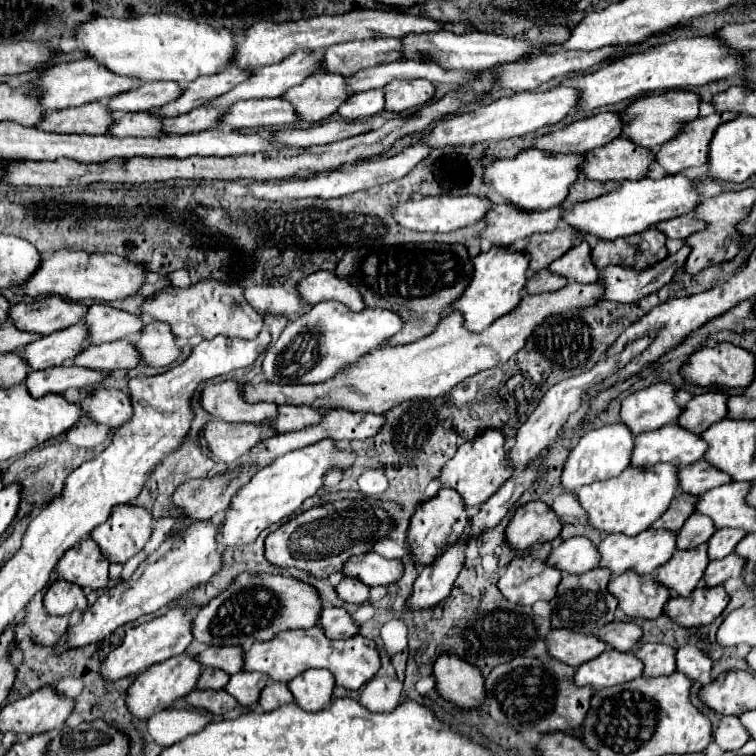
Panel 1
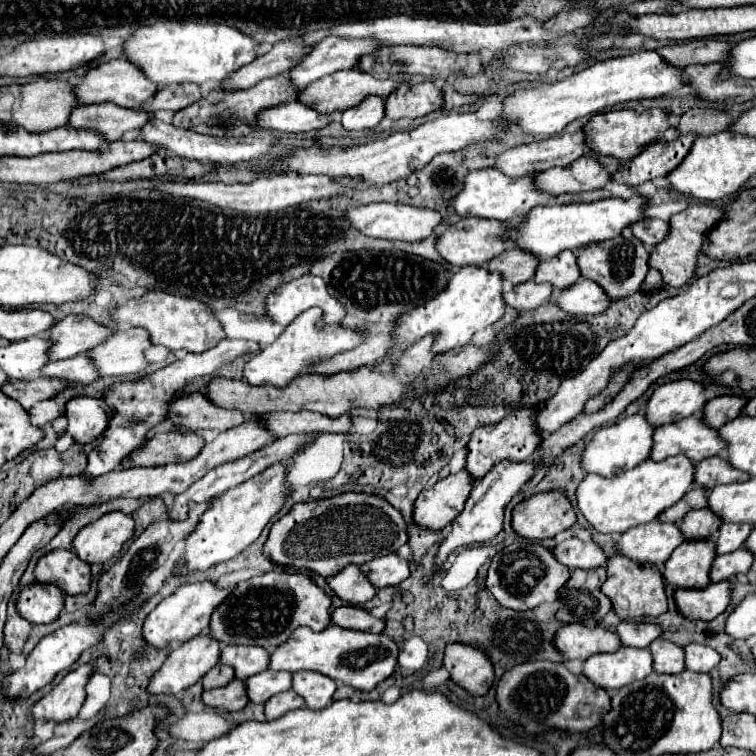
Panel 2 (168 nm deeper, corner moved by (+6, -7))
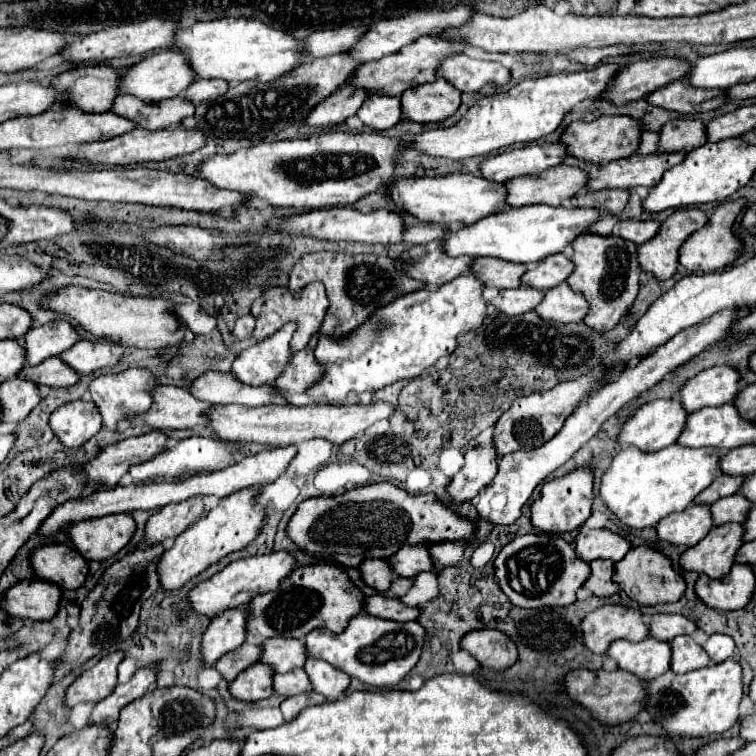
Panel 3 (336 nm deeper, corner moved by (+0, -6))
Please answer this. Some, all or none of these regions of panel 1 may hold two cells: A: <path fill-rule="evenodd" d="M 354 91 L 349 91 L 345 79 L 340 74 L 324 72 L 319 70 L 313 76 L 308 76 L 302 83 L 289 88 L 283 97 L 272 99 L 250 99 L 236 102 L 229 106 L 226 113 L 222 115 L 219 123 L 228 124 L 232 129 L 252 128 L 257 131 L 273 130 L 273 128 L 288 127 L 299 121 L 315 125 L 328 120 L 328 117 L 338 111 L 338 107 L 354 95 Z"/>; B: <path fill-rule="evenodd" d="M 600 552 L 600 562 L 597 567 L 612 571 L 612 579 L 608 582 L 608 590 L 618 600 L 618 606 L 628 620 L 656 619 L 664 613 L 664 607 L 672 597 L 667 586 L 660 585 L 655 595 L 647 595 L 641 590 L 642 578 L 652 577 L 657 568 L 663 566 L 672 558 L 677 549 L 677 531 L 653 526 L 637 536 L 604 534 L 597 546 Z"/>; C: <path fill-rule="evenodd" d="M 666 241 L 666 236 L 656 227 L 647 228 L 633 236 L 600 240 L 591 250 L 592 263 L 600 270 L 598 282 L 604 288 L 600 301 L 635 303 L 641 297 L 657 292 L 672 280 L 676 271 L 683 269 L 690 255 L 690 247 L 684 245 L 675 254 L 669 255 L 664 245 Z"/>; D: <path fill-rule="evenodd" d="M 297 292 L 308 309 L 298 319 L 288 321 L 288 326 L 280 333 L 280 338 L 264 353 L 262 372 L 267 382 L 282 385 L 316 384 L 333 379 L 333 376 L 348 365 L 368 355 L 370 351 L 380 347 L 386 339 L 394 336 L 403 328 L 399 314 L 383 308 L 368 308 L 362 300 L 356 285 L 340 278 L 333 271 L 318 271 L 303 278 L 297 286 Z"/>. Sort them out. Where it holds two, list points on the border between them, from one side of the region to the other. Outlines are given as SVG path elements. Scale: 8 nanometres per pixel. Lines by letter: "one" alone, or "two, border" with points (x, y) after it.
A: two, border (283, 96), (295, 109), (301, 120)
B: two, border (613, 576), (626, 570), (633, 570), (641, 578)
C: two, border (669, 255), (642, 270), (617, 264), (611, 264), (600, 270)
D: two, border (365, 307), (359, 311), (352, 311), (340, 301), (325, 299), (318, 301), (308, 308)

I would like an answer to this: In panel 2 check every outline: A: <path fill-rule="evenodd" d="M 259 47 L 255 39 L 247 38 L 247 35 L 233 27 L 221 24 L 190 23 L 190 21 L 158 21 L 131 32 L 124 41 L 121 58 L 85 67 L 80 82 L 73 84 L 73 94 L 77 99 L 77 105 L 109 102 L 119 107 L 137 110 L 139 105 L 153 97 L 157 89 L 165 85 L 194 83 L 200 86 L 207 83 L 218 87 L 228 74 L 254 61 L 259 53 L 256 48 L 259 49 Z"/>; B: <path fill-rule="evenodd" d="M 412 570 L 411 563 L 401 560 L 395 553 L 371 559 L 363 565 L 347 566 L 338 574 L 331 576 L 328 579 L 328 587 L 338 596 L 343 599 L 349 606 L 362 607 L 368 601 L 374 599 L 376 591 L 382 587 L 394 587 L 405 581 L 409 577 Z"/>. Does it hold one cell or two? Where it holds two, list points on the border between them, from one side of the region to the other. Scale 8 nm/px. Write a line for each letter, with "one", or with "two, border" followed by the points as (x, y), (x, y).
A: two, border (121, 58), (124, 57), (131, 62), (158, 88)
B: two, border (359, 566), (359, 570), (377, 589)

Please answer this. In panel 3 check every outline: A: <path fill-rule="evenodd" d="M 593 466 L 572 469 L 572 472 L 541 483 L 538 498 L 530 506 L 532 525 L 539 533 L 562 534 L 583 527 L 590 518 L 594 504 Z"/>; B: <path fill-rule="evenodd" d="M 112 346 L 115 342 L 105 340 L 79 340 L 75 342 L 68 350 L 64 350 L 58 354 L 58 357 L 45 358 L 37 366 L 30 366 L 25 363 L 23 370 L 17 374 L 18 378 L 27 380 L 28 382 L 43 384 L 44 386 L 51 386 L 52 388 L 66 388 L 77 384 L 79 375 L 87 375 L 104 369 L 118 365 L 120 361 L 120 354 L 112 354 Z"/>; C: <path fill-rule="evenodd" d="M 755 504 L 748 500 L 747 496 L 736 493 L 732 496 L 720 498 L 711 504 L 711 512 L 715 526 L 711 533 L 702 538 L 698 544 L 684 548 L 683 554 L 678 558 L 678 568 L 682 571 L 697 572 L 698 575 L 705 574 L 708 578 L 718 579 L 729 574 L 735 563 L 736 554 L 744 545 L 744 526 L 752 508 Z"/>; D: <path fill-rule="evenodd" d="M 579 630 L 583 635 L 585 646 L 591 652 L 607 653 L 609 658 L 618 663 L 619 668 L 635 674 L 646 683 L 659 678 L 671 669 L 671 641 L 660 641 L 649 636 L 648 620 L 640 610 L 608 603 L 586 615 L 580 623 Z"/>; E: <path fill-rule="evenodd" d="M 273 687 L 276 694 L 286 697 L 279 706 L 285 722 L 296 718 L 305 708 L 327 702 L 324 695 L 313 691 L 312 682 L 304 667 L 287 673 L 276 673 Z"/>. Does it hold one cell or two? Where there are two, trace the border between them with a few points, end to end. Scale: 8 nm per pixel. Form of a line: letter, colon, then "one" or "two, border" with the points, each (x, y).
A: one
B: two, border (56, 357), (68, 365), (79, 374)
C: two, border (742, 523), (726, 522), (715, 525)
D: two, border (648, 636), (640, 641), (631, 641), (623, 638), (616, 639), (606, 649), (607, 652)
E: two, border (313, 691), (297, 693), (286, 697)

